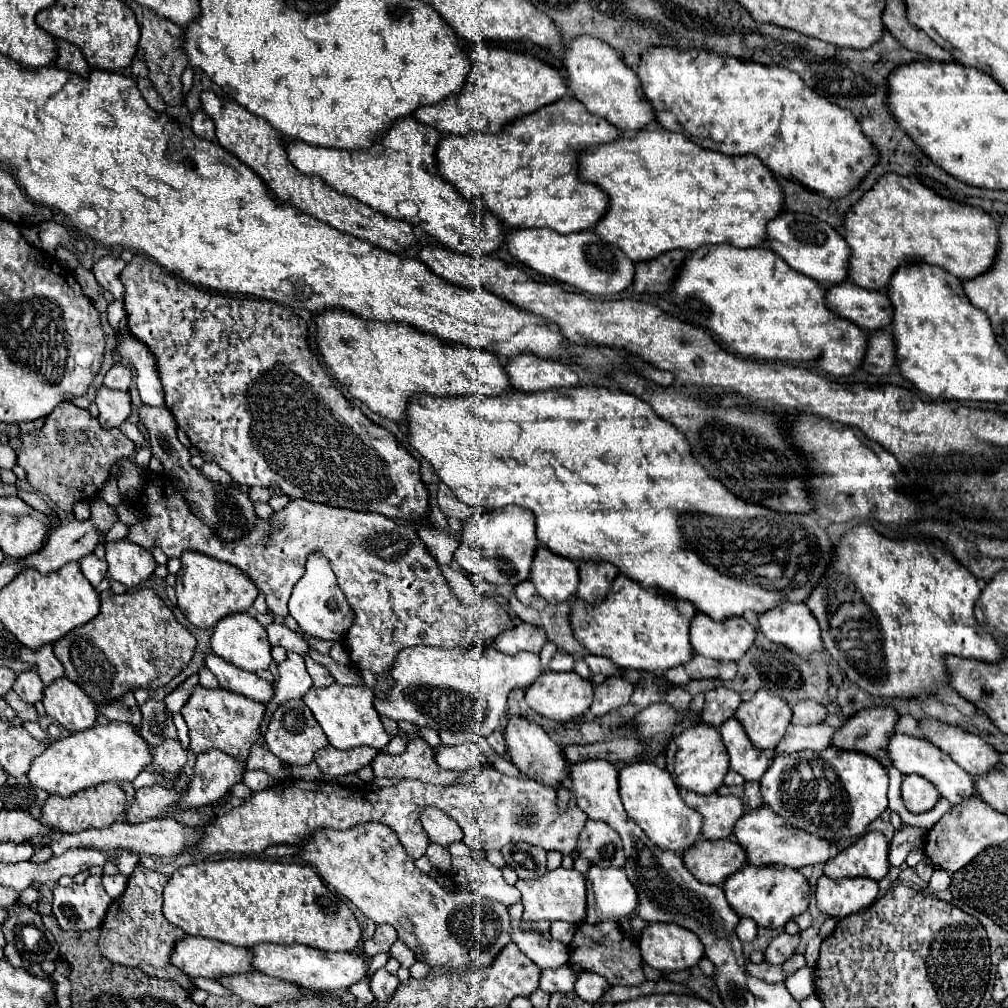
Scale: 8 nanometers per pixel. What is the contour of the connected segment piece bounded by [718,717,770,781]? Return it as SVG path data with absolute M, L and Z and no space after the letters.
M732 717L718 727L722 741L730 755L730 769L746 777L746 781L756 781L764 775L770 765L770 753L760 751L748 737L744 725Z

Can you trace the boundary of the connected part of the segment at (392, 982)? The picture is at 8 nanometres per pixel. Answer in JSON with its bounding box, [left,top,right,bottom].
[370,969,400,1005]

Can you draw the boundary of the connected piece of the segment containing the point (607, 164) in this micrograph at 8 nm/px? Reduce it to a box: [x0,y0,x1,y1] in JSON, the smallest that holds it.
[578,127,782,263]

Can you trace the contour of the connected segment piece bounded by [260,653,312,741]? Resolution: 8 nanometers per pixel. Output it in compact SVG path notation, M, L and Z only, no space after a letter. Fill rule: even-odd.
M288 653L286 661L278 665L278 681L274 683L274 697L270 699L270 703L266 703L264 721L260 725L260 741L264 741L272 713L290 699L302 699L310 687L312 687L312 681L304 667L302 655Z

